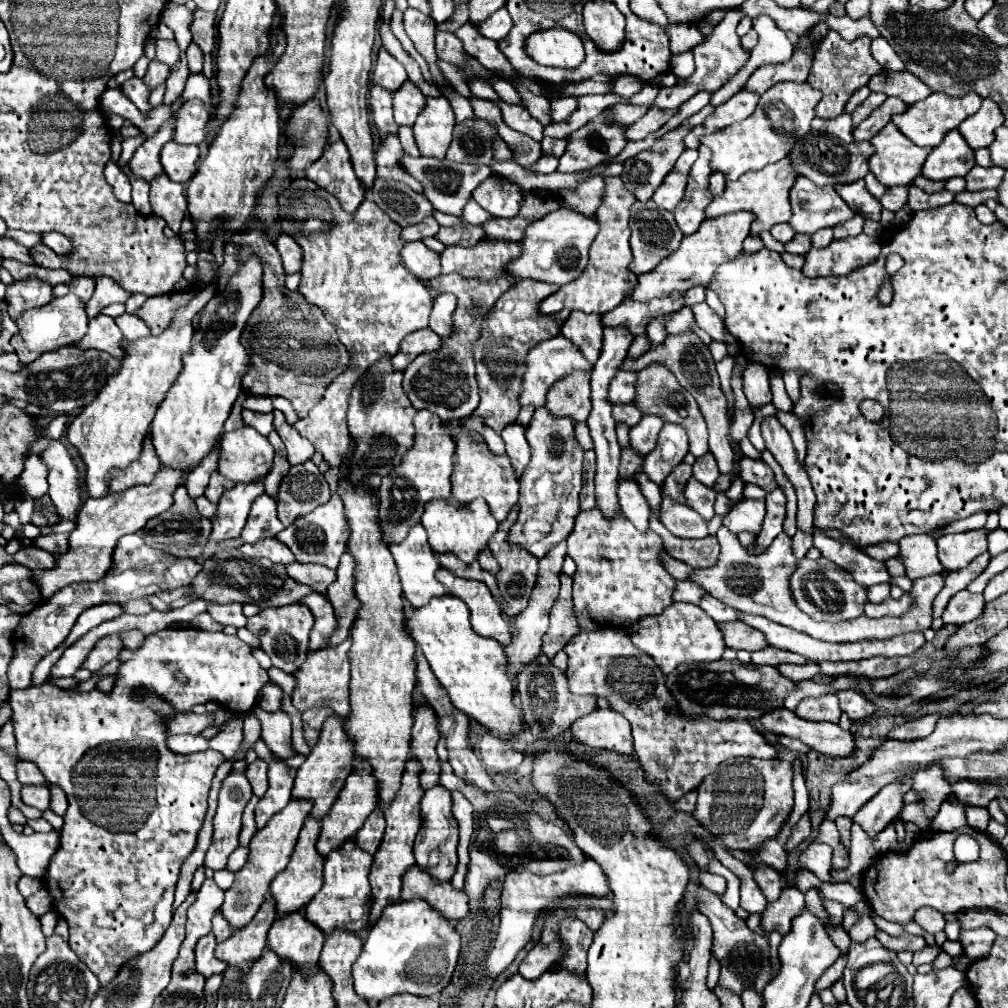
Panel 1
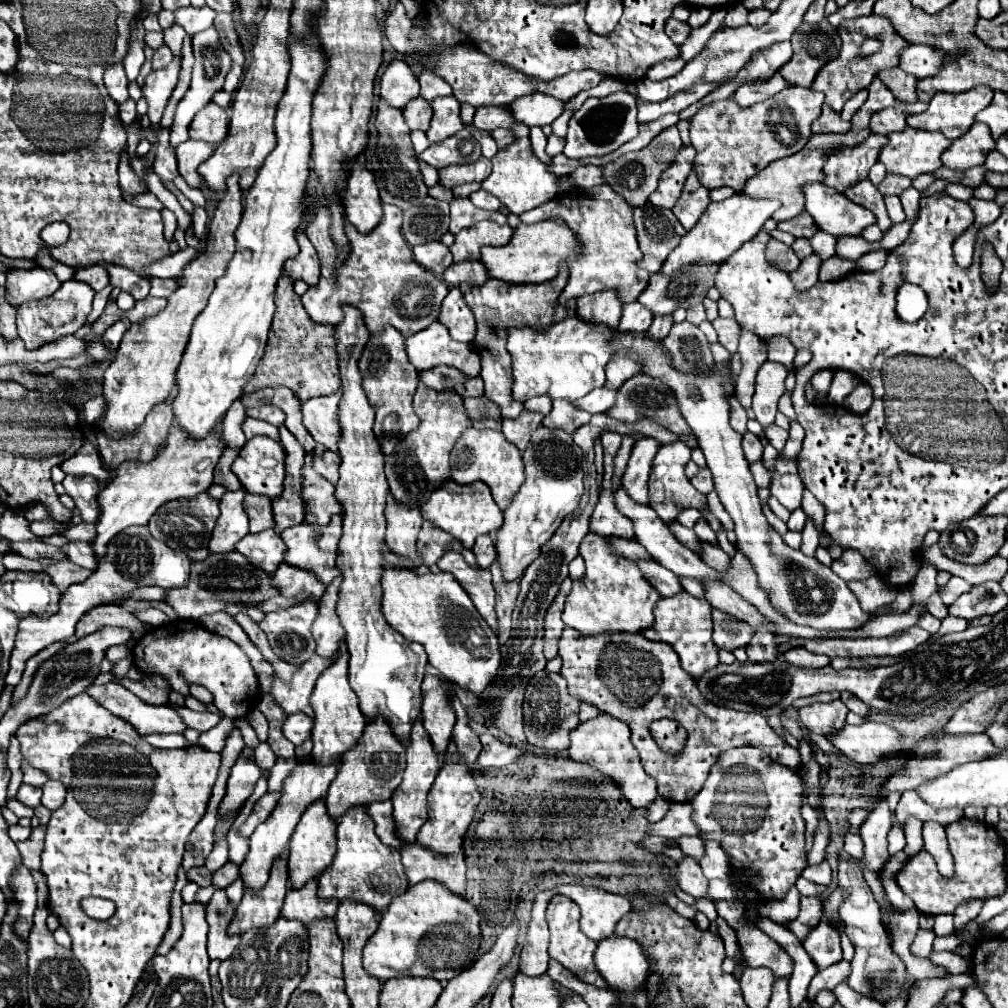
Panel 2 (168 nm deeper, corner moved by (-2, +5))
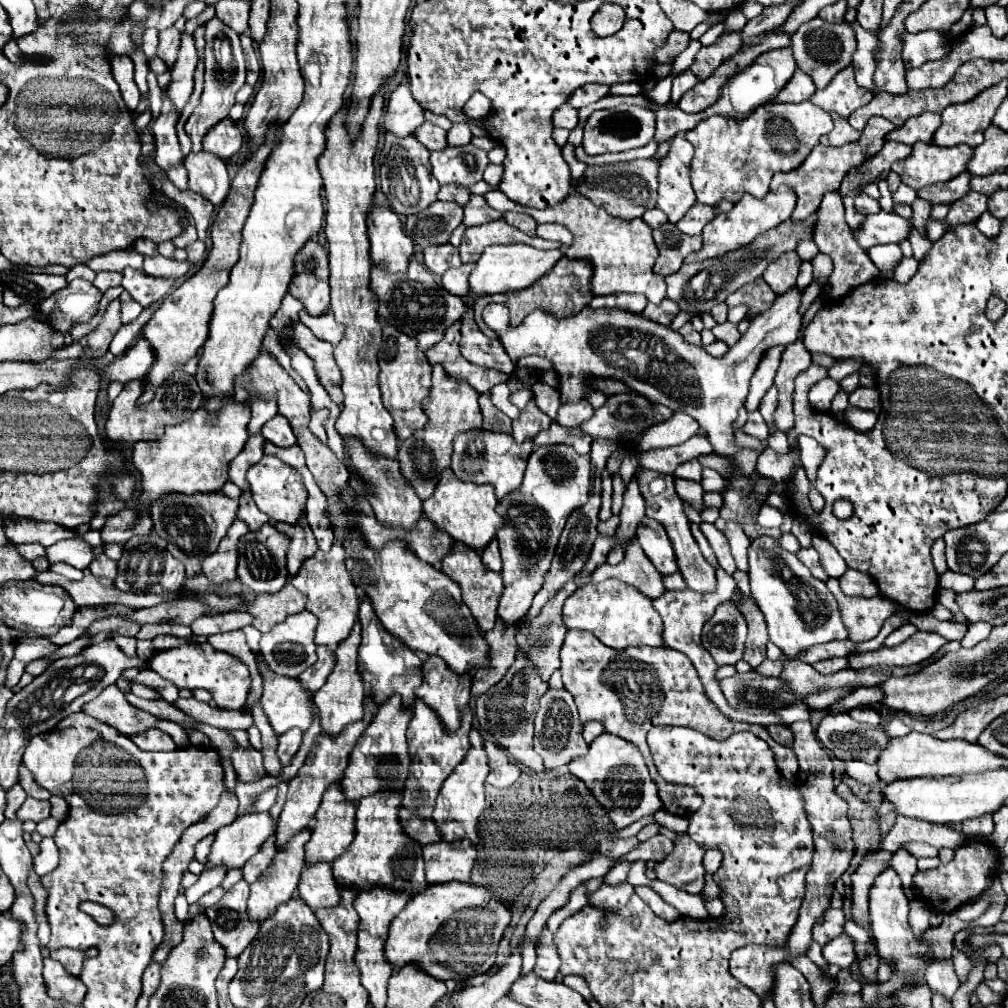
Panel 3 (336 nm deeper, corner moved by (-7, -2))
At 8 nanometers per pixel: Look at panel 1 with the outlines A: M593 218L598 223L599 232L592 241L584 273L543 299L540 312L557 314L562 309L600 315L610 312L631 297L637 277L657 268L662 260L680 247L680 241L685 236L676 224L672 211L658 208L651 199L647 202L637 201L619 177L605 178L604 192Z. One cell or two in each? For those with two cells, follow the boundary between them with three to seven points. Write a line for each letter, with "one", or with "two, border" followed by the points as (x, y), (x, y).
A: two, border (637, 201), (630, 207), (628, 219), (628, 243), (632, 255), (628, 266), (637, 276)

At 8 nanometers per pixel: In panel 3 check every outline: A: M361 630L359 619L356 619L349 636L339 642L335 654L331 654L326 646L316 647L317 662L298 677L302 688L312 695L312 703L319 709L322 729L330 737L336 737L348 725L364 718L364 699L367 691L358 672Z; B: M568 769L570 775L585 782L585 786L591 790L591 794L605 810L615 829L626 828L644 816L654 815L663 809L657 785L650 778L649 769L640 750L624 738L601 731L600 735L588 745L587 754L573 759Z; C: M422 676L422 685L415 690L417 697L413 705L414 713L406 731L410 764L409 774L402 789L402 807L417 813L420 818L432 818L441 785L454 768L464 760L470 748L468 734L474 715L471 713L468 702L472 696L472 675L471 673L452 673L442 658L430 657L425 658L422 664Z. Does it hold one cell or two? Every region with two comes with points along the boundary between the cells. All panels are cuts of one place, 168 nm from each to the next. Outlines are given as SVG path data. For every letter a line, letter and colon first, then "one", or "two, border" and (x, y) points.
A: two, border (334, 654), (335, 663), (331, 672), (322, 686), (312, 695)
B: one
C: two, border (417, 697), (420, 697), (434, 711), (449, 732), (458, 728), (461, 713), (467, 702)

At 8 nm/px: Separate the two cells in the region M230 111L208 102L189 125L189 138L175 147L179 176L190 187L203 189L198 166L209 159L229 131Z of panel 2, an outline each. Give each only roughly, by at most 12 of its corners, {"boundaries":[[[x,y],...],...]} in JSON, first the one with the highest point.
{"boundaries":[[[208,102],[189,125],[189,138],[218,146],[230,111]],[[190,138],[175,147],[179,176],[203,189],[198,166],[214,150],[212,143]]]}

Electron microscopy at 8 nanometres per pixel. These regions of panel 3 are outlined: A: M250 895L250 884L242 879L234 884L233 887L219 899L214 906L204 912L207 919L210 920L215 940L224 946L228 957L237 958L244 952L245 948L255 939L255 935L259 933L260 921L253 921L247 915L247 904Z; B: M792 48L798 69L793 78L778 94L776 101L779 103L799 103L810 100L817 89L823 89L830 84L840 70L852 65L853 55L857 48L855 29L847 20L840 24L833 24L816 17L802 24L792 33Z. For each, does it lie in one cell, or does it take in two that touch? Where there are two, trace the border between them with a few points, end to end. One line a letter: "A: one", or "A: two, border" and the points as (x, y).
A: one
B: two, border (798, 69), (800, 68), (805, 72), (818, 88)

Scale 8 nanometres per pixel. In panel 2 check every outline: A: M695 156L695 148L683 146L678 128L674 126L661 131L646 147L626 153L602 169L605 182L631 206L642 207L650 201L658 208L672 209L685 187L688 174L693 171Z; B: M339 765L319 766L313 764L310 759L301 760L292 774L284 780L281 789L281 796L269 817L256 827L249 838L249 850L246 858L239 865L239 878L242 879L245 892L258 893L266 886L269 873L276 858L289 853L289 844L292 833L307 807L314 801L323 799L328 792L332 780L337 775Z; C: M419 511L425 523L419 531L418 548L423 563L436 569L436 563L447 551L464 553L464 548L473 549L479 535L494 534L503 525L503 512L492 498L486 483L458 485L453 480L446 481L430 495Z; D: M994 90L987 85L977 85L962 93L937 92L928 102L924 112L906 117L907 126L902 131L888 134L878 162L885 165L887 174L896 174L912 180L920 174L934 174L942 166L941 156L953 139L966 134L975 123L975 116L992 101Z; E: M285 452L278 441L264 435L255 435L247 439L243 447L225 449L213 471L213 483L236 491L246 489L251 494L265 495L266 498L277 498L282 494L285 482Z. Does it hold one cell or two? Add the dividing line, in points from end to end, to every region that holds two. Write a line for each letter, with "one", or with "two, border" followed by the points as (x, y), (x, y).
A: two, border (682, 145), (673, 161), (661, 173), (657, 186), (650, 193), (650, 200)
B: one
C: two, border (425, 522), (430, 521), (439, 529), (451, 534), (464, 547)
D: two, border (906, 126), (930, 131), (937, 130), (951, 140)
E: two, border (239, 448), (237, 456), (230, 465), (230, 469), (242, 488)

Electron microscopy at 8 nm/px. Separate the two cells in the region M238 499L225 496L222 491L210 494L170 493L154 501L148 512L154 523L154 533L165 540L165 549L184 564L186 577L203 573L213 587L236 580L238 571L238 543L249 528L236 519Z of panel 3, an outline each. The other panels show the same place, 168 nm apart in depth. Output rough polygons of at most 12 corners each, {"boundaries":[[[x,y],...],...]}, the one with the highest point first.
{"boundaries":[[[219,491],[170,493],[148,512],[153,532],[201,573],[236,519]],[[235,519],[201,573],[213,587],[236,580],[238,543],[249,528]]]}

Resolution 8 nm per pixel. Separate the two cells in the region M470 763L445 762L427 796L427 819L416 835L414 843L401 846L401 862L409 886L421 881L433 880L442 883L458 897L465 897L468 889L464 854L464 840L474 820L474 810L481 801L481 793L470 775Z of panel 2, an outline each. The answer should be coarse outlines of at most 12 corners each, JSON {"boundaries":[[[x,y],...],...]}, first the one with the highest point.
{"boundaries":[[[445,762],[427,796],[421,847],[464,852],[481,793],[470,763]],[[401,846],[409,886],[442,883],[458,897],[468,889],[464,852]]]}

